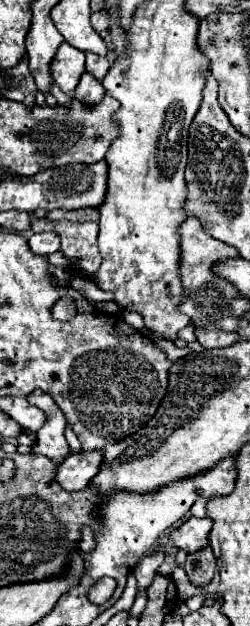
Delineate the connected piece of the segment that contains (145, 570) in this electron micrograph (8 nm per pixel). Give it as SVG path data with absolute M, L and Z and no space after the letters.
M156 551L156 553L150 553L150 555L142 557L142 561L136 565L136 569L132 570L140 591L146 589L152 583L152 577L156 575L156 569L162 561L164 561L164 551Z

